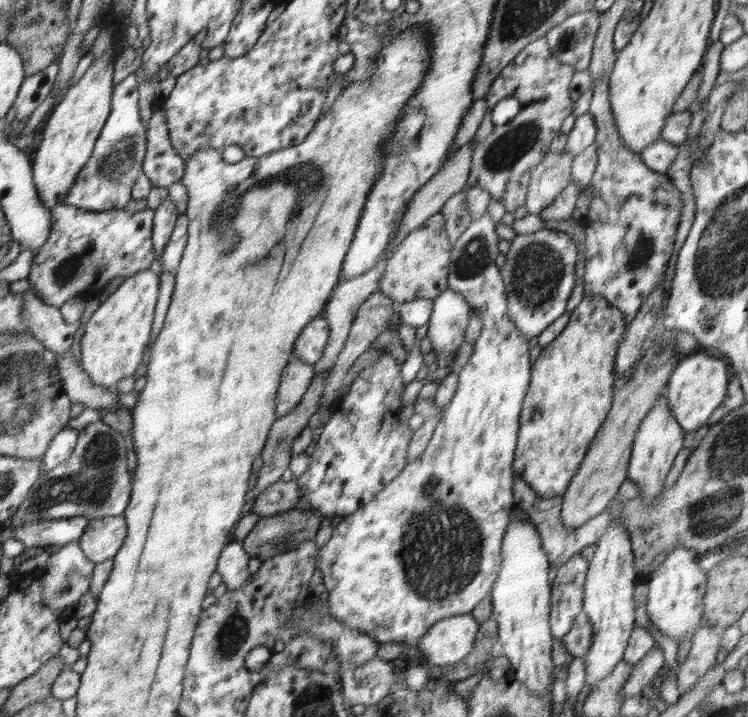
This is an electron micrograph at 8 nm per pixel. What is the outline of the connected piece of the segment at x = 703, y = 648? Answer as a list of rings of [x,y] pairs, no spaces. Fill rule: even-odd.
[[[707,624],[696,629],[688,657],[679,665],[677,686],[681,695],[686,694],[709,669],[716,666],[716,654],[721,647],[722,631],[724,628]]]

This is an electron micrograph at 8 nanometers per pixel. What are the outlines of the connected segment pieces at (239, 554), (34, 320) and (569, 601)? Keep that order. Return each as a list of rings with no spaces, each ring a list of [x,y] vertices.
[[[234,541],[227,544],[221,551],[215,571],[222,577],[222,583],[228,590],[241,589],[252,576],[248,571],[248,557],[240,542]]]
[[[32,288],[21,293],[24,296],[24,322],[30,326],[30,333],[56,354],[64,355],[70,351],[75,331],[81,324],[81,318],[68,324],[62,318],[56,306],[48,306],[34,295]]]
[[[576,554],[558,568],[557,576],[551,582],[551,612],[549,613],[549,624],[553,638],[561,639],[567,632],[570,632],[574,620],[583,611],[583,588],[585,585],[587,570],[590,562]]]

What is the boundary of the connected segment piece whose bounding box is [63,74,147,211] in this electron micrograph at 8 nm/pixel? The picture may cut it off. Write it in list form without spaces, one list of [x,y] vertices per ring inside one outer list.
[[[130,74],[120,84],[113,85],[110,114],[94,146],[92,156],[76,176],[71,192],[63,204],[84,210],[107,211],[124,209],[132,199],[132,187],[143,172],[147,150],[147,126],[140,120],[142,114],[139,110],[138,86],[136,74]]]

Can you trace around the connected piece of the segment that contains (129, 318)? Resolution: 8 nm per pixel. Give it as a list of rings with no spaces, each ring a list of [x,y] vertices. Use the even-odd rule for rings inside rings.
[[[155,269],[140,270],[126,278],[86,323],[80,352],[82,367],[94,384],[114,387],[120,380],[131,378],[140,366],[150,339],[160,284]]]

